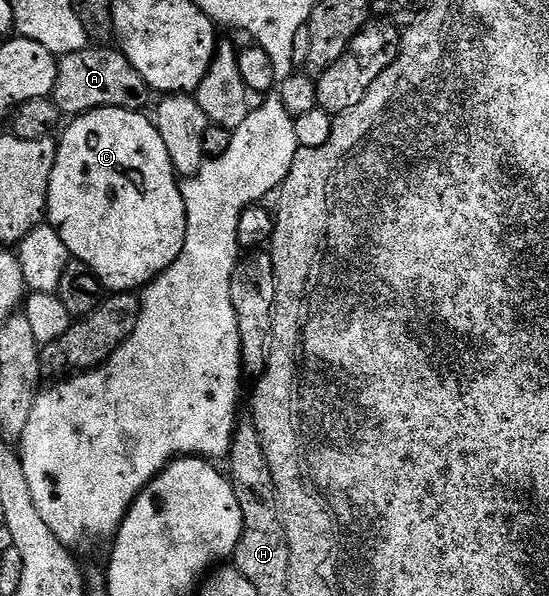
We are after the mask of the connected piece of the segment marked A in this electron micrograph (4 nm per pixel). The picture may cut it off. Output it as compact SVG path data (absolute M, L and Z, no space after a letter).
M89 47L82 51L65 53L58 61L58 79L52 88L52 100L61 114L79 115L91 109L134 109L145 108L150 90L148 84L134 71L119 48Z

